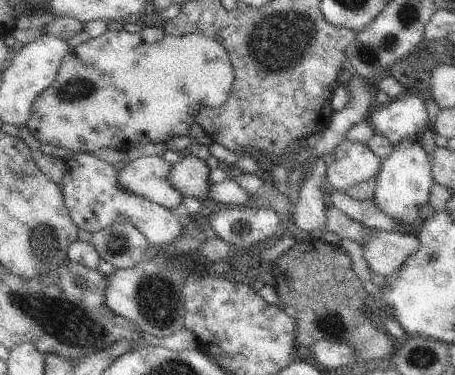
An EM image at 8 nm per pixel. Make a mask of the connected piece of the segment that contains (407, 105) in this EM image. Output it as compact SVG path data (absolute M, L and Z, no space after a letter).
M404 94L368 117L375 134L383 134L387 142L397 146L411 136L419 139L427 130L429 114L425 97Z

